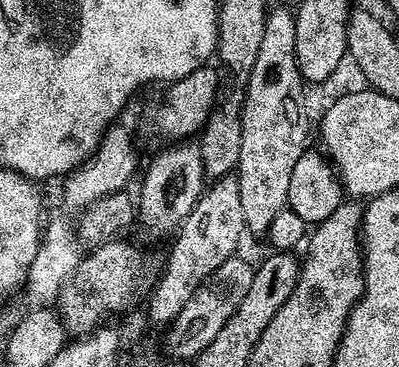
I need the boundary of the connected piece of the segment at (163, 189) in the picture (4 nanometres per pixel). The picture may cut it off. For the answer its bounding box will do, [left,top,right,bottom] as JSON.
[136,142,207,233]

